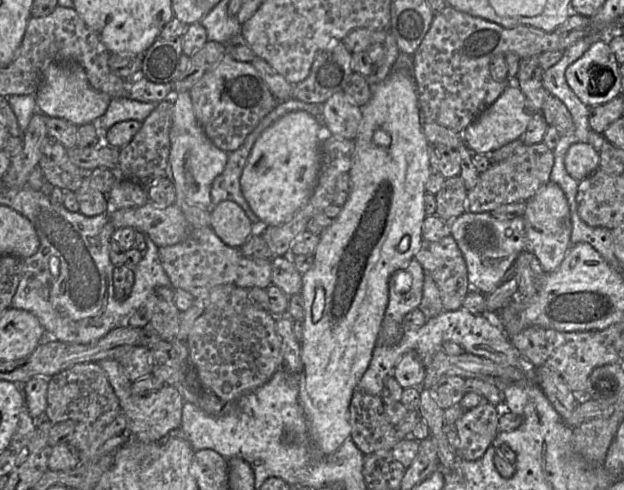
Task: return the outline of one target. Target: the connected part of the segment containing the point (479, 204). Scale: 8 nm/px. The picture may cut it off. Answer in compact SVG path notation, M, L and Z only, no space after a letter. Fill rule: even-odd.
M543 141L521 145L509 157L499 162L491 162L487 170L479 174L476 185L467 192L467 211L491 213L503 204L529 200L542 186L550 182L553 164L553 150Z

